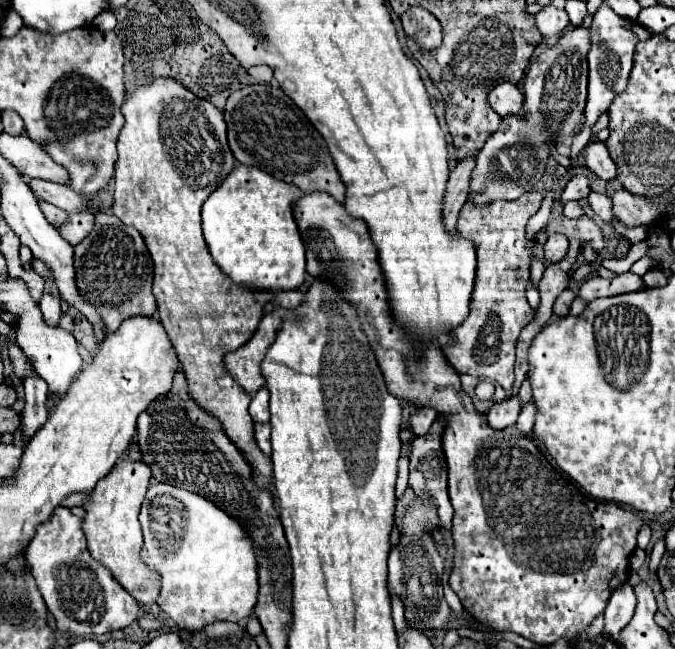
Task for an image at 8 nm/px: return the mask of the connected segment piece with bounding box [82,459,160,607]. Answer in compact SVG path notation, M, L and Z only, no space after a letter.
M120 459L112 473L108 477L100 479L96 489L90 493L90 499L84 503L86 517L84 517L84 535L88 539L88 551L90 555L102 563L112 577L140 603L140 605L154 605L160 593L160 573L150 569L142 557L142 529L138 521L140 505L144 499L144 493L148 489L150 481L150 469L142 461L130 461Z

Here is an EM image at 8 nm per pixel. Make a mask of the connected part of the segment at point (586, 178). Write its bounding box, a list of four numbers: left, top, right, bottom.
[560,169,592,203]

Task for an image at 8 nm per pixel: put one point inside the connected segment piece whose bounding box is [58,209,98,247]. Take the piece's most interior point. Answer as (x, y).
(79, 224)

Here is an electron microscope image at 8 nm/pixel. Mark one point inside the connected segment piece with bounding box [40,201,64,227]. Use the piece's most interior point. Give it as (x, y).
(52, 214)

